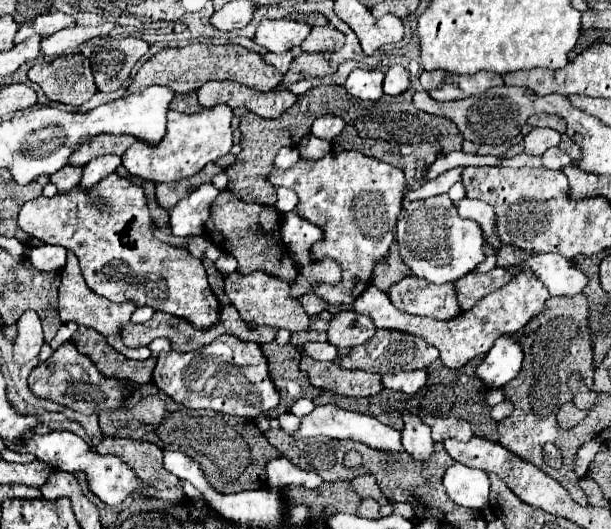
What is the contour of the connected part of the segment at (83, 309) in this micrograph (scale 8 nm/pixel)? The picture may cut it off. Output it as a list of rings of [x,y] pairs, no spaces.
[[[67,252],[67,266],[61,272],[61,286],[59,286],[59,316],[61,316],[61,322],[77,322],[81,326],[93,328],[99,334],[103,334],[109,340],[109,344],[115,350],[119,350],[121,354],[125,354],[127,358],[131,358],[131,360],[147,360],[147,356],[151,356],[149,348],[127,348],[123,344],[123,340],[121,340],[121,328],[129,324],[129,318],[135,312],[135,308],[137,306],[133,302],[115,304],[115,302],[111,302],[107,298],[101,298],[95,292],[91,292],[89,286],[83,280],[79,260],[75,258],[75,254]]]

